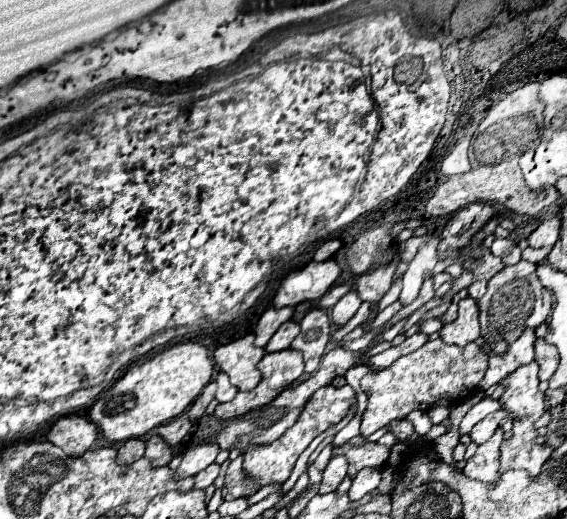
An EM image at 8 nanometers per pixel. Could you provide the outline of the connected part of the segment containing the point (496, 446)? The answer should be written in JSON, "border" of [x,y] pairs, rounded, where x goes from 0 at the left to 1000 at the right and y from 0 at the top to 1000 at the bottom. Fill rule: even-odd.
{"border":[[[878,823],[875,834],[850,857],[843,857],[843,869],[822,888],[822,900],[815,904],[825,919],[847,923],[847,927],[878,927],[878,881],[882,881],[882,854],[889,850],[889,830]]]}

